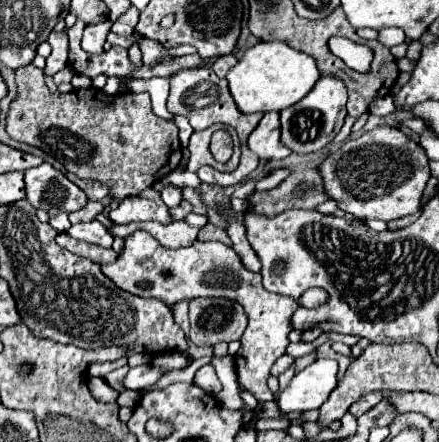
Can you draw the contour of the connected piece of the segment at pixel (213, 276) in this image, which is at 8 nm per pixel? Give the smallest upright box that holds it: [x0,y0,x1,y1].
[106,231,330,401]

